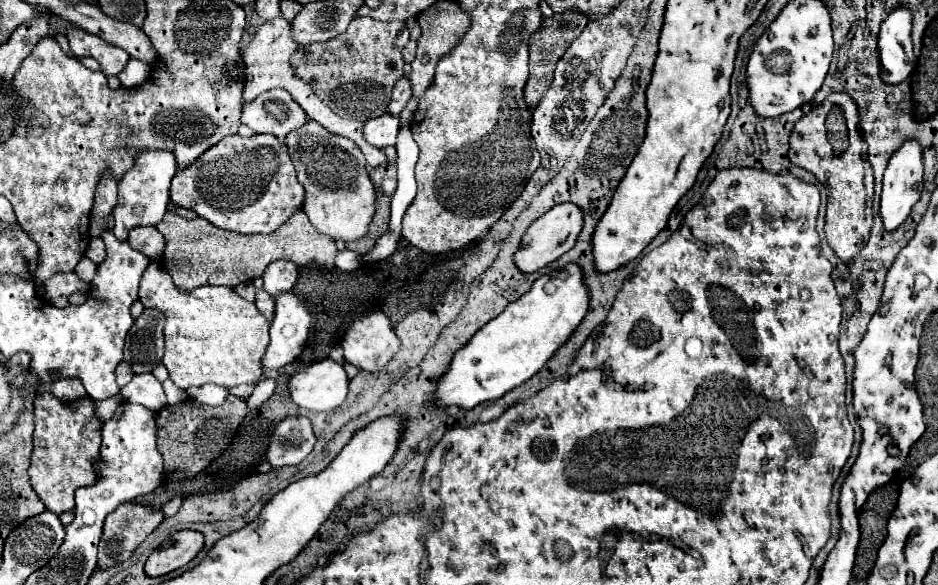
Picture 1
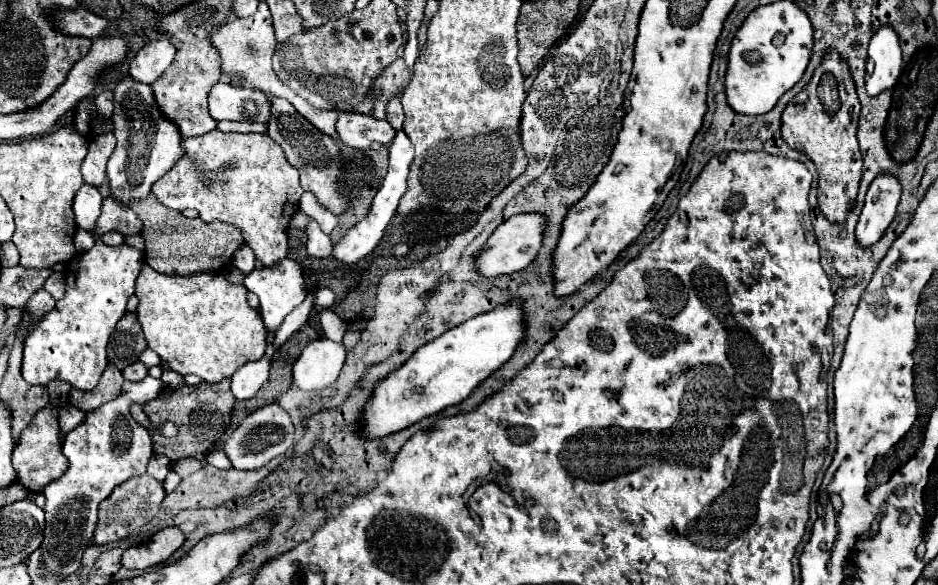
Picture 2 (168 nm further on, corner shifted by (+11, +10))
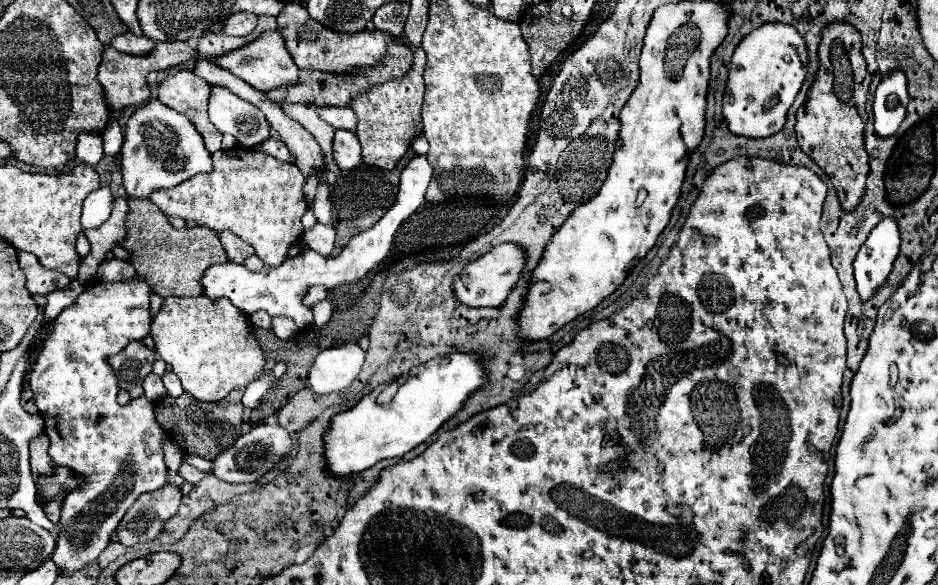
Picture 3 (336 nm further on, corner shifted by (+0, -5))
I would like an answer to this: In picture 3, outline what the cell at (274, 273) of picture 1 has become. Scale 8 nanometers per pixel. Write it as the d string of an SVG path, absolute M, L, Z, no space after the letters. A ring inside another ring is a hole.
M252 148L218 150L212 154L212 162L212 172L198 174L174 188L152 192L150 200L166 216L178 216L186 222L192 220L216 232L234 232L256 250L256 256L266 266L276 268L288 258L288 250L304 234L300 218L308 208L302 192L306 178L294 164Z

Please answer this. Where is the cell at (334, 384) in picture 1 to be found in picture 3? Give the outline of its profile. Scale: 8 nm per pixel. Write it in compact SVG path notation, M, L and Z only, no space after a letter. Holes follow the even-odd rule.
M356 342L328 348L316 356L308 374L308 386L318 396L346 390L360 374L362 364L364 352Z

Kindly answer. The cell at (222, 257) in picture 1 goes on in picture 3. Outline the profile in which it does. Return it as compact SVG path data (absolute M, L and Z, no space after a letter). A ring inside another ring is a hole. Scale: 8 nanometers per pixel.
M132 200L128 212L128 236L124 240L124 248L130 250L134 256L130 262L134 264L136 272L146 278L154 294L162 298L168 294L174 296L200 296L202 276L214 264L226 264L228 254L218 238L218 234L210 228L196 226L178 230L170 224L168 216L152 202L152 200Z

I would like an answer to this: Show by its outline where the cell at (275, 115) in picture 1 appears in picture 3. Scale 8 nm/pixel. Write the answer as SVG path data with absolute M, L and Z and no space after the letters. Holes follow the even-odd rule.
M212 88L208 114L210 122L222 134L232 134L246 148L254 148L262 140L270 138L270 124L266 116L256 106L234 96L226 88Z

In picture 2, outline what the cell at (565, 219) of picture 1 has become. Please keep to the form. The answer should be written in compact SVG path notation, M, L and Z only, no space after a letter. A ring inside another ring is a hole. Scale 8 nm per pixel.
M523 213L507 219L491 233L491 237L481 247L475 259L477 273L481 273L483 277L499 277L499 275L509 275L525 269L535 259L541 247L543 231L545 231L545 219L539 213Z

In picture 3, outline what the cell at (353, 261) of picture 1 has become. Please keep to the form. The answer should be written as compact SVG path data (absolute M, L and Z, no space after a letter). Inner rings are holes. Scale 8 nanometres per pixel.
M316 224L312 230L304 232L302 240L318 254L322 256L332 256L332 250L334 250L334 238L336 238L336 232L334 228L328 228L324 224Z

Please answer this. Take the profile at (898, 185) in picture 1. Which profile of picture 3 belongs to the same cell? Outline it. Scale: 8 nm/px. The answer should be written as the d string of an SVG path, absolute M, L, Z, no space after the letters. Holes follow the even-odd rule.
M886 216L872 228L854 260L854 276L862 300L870 300L884 284L900 250L900 228L894 216Z

